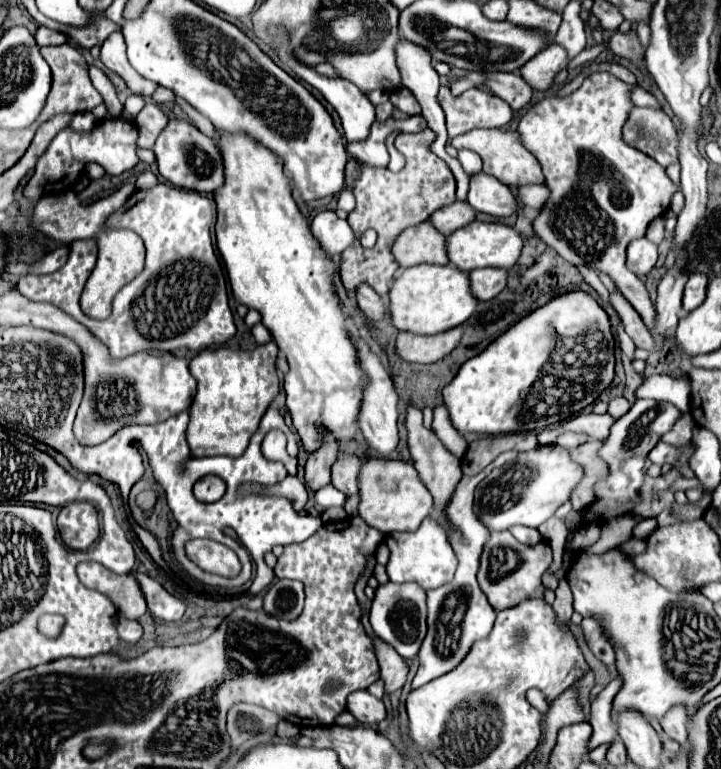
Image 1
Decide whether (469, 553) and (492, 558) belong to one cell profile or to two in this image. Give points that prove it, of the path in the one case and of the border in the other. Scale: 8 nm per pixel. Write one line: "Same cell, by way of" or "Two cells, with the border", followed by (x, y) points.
Two cells, with the border (490, 532), (489, 540), (485, 543), (480, 558), (477, 579), (483, 593), (487, 596), (489, 603), (496, 609), (496, 612)

